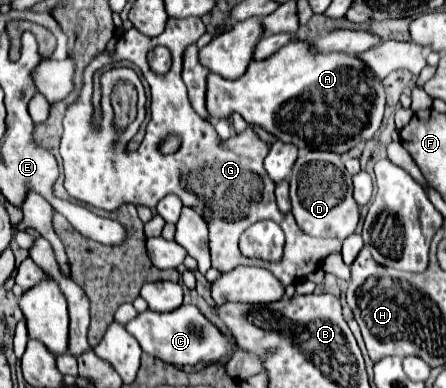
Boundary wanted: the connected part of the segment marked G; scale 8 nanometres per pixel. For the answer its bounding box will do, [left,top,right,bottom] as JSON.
[60,17,342,285]

